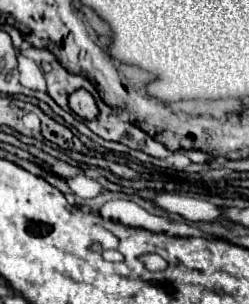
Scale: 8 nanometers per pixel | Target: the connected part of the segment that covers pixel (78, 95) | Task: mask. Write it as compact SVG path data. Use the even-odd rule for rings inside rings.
M76 90L70 96L70 108L72 108L72 112L76 112L84 120L94 120L100 112L98 106L96 106L96 100L86 90Z

